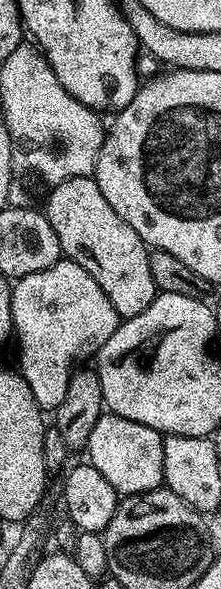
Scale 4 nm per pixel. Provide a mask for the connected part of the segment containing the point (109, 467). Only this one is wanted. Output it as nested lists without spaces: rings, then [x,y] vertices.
[[[103,412],[87,438],[84,450],[90,453],[89,465],[94,466],[120,496],[143,494],[163,485],[163,437],[156,428],[148,428],[148,424],[136,424],[136,420],[124,420],[124,416]]]

